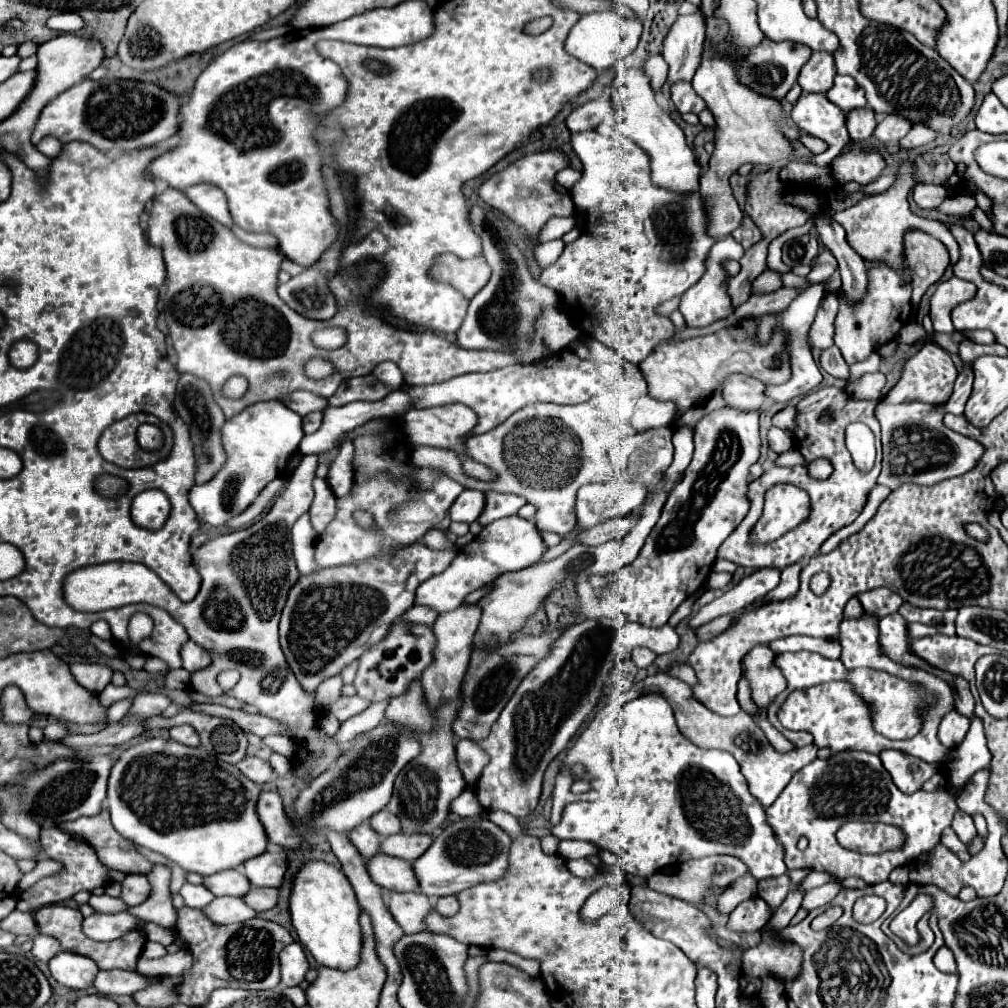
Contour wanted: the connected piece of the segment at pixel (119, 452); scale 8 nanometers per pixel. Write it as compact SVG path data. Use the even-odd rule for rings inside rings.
M149 413L129 415L125 419L113 423L109 429L103 431L103 435L99 439L99 453L103 455L103 459L109 463L115 463L119 467L125 467L125 469L141 469L141 467L155 465L157 461L163 461L171 453L171 447L173 447L171 427ZM141 423L153 423L153 425L157 423L161 427L161 431L165 435L165 445L161 451L139 453L135 427L139 427Z

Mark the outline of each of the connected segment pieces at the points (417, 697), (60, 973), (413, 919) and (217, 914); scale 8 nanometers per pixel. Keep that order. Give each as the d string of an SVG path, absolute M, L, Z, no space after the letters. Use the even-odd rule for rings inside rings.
M419 679L413 681L413 685L409 687L409 693L395 697L389 703L389 707L385 711L385 719L405 723L405 725L419 729L419 731L431 731L433 729L435 723L433 723L433 717L425 705Z
M61 951L49 961L49 971L57 983L69 989L87 989L93 985L99 967L93 959Z
M391 893L389 911L405 933L425 931L425 917L433 905L423 893Z
M217 897L213 899L205 909L207 917L219 925L227 925L227 923L243 923L247 919L257 917L255 909L249 909L249 905L245 905L243 899L237 897Z

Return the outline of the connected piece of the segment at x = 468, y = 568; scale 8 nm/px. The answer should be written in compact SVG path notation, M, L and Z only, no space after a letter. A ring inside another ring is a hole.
M511 515L509 519L493 521L491 525L483 527L483 531L469 545L465 545L457 551L455 559L443 573L427 579L417 589L415 605L429 605L437 613L453 611L461 605L463 597L469 595L471 591L487 585L501 573L519 571L519 569L535 565L543 557L545 551L547 551L547 547L533 521L523 519L519 515Z

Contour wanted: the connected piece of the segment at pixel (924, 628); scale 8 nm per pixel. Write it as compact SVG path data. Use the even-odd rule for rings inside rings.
M911 623L909 625L911 637L925 637L925 635L935 635L935 633L939 633L935 627L929 627L929 625L923 625L923 623Z

